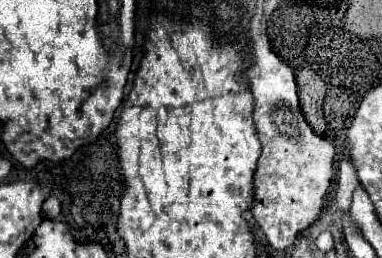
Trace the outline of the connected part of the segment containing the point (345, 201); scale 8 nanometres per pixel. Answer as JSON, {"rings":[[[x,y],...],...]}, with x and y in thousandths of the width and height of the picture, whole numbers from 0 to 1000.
{"rings":[[[898,624],[887,647],[887,678],[882,678],[882,802],[903,826],[919,802],[919,764],[924,740],[940,725],[940,686],[935,686],[935,655],[924,647],[919,624]]]}

